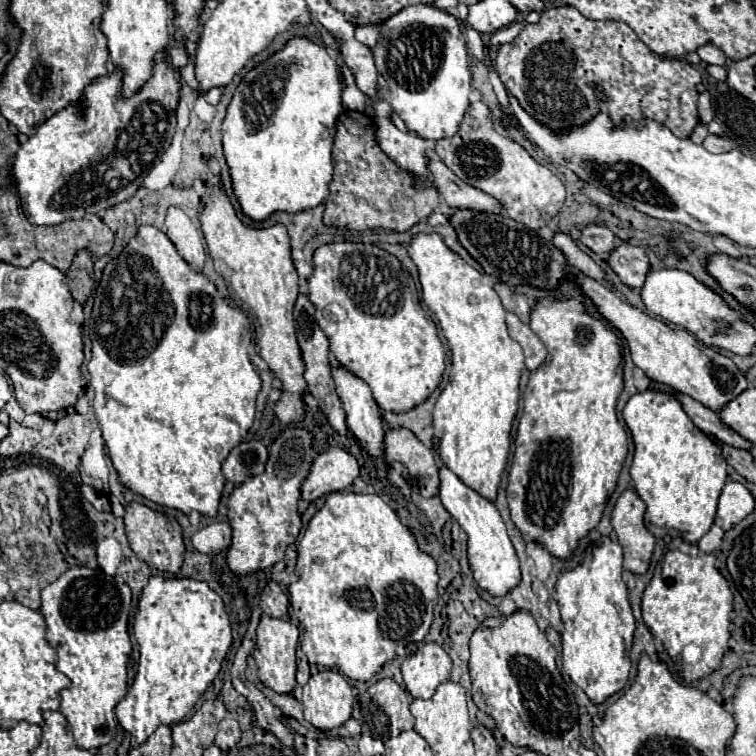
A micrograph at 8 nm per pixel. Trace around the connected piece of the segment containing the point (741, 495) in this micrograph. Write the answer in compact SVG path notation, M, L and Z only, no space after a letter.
M727 481L719 495L715 525L719 525L723 531L727 531L735 523L739 523L743 517L747 517L753 509L755 509L755 499L751 497L749 489L741 483Z

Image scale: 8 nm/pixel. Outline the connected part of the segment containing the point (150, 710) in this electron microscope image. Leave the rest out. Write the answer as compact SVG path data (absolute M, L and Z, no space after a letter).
M153 575L141 593L133 635L141 647L141 659L135 681L115 713L119 725L137 745L143 745L159 725L175 725L195 707L231 647L231 625L221 597L207 583Z

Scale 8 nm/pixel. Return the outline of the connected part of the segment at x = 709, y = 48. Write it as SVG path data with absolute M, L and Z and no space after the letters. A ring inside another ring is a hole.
M707 43L707 45L699 47L699 49L697 49L697 55L701 57L701 61L705 61L705 63L709 63L709 65L725 65L725 63L727 63L725 53L723 53L719 47L715 47L713 43Z

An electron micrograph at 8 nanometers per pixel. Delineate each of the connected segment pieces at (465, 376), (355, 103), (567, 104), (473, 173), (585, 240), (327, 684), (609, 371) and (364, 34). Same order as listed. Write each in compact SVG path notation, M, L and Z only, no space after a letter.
M419 233L409 243L409 255L419 269L419 281L423 287L423 303L435 315L443 337L451 349L451 375L449 387L445 387L433 409L433 429L437 439L437 455L445 467L449 467L467 487L477 491L481 497L495 501L501 475L505 471L511 451L511 427L517 415L519 403L519 377L525 367L523 351L517 341L507 333L505 309L499 295L491 285L485 283L483 275L467 265L459 255L445 247L441 235Z
M341 63L341 77L343 77L343 93L341 93L341 101L343 101L343 107L347 111L363 111L365 105L367 105L367 97L359 91L359 87L355 85L355 77L353 73L347 69L347 65Z
M575 7L545 9L539 23L527 25L511 43L499 47L495 69L509 93L519 99L521 107L537 121L553 129L583 125L591 121L599 111L607 113L615 125L621 125L625 117L655 119L681 139L687 139L699 123L697 83L701 83L701 73L693 65L649 51L649 47L625 23L591 21L583 17Z
M471 103L459 133L451 139L439 139L435 143L435 153L461 181L495 197L505 215L527 225L529 229L539 231L541 227L549 225L549 221L563 207L565 185L545 165L533 161L533 157L521 145L499 135L493 129L489 115L491 113L485 103Z
M587 225L585 229L581 229L581 237L579 237L579 243L595 251L603 261L611 255L613 241L615 235L605 225Z
M337 671L313 673L303 687L305 721L321 731L331 731L351 717L353 689Z
M541 301L531 311L531 331L547 347L547 361L531 373L523 393L523 417L515 437L507 501L511 519L525 541L543 545L553 557L569 561L579 541L599 525L607 497L615 491L627 455L627 433L617 421L615 405L623 391L619 337L601 319L591 317L577 301Z
M361 25L355 29L355 39L367 47L373 47L379 39L381 25Z

